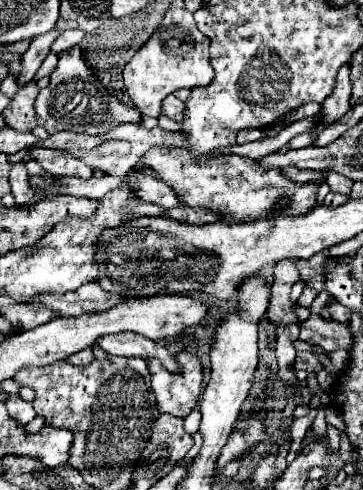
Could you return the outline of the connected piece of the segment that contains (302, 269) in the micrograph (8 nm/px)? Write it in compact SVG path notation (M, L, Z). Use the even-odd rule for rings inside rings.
M324 251L312 255L310 259L296 259L296 269L300 273L300 279L306 287L312 287L316 291L322 291L324 281Z

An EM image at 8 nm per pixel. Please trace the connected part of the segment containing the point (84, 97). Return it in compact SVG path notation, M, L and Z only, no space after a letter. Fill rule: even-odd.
M72 47L60 53L58 67L50 75L50 85L40 89L36 97L36 115L38 125L42 125L48 133L56 133L62 129L68 131L86 131L86 133L104 133L120 123L138 123L140 111L136 107L122 105L116 97L112 97L92 75L88 65L84 63L80 47Z

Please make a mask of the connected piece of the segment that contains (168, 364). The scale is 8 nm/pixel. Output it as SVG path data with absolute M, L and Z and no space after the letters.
M120 333L120 335L104 335L96 341L106 353L118 355L118 357L142 357L142 359L158 359L170 373L180 375L180 363L178 359L160 343L132 335L132 333Z

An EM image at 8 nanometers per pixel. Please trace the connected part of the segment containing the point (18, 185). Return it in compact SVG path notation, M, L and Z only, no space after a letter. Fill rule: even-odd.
M16 161L10 165L10 173L8 173L8 181L12 185L12 195L16 197L16 207L26 205L32 201L32 189L30 189L30 177L26 171L26 163L24 161Z

